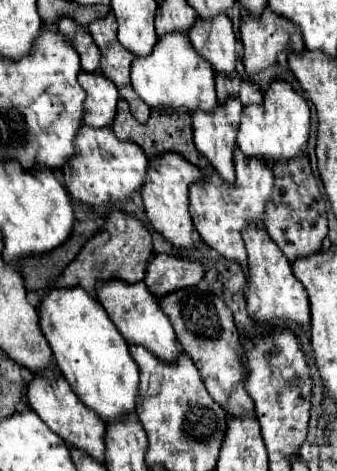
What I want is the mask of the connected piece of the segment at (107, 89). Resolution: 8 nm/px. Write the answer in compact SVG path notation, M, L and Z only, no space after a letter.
M81 71L77 79L87 93L83 103L83 113L85 113L83 121L95 129L111 125L117 113L117 99L119 99L119 93L113 87L113 83L105 79L99 71L95 71L93 75Z

